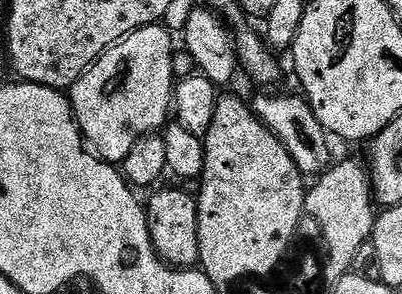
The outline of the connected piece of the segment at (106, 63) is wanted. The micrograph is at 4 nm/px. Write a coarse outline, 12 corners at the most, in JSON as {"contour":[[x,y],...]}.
{"contour":[[144,26],[67,91],[81,137],[124,163],[174,109],[173,38]]}

